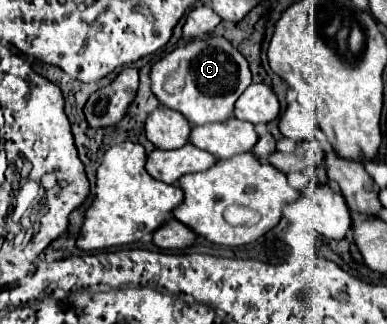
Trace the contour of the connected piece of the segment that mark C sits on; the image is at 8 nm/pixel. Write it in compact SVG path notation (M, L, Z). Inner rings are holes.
M205 36L187 42L185 46L175 48L167 56L151 68L151 92L157 100L173 110L179 110L191 124L207 124L207 122L223 122L233 114L233 106L237 98L247 90L251 84L251 70L245 56L227 40L217 36ZM181 72L183 86L177 92L169 94L163 84L169 74Z

